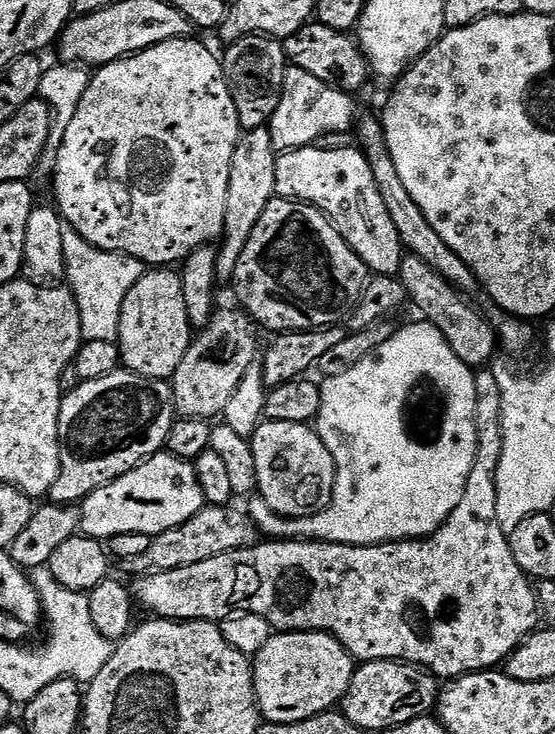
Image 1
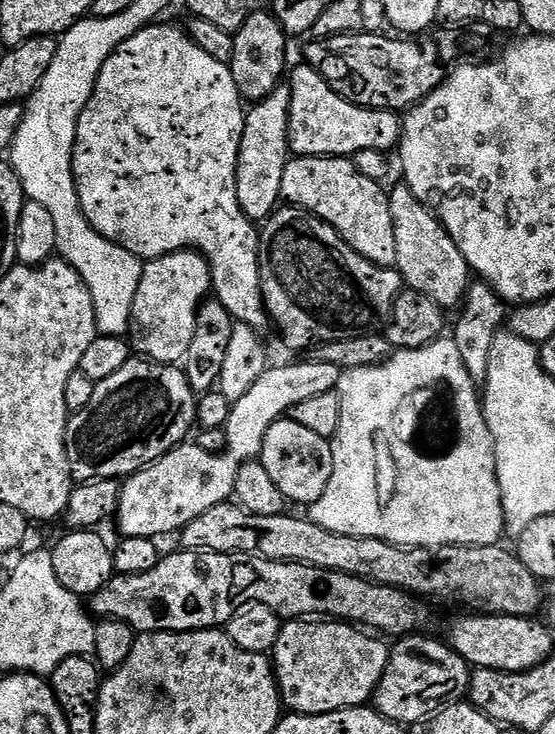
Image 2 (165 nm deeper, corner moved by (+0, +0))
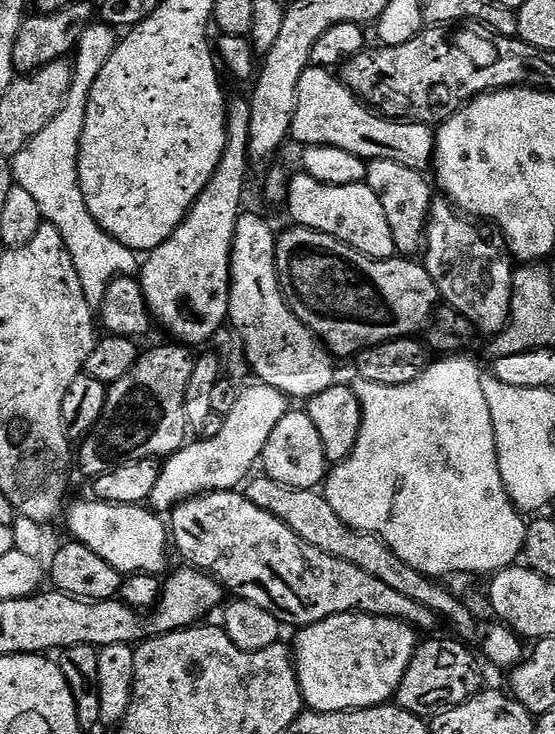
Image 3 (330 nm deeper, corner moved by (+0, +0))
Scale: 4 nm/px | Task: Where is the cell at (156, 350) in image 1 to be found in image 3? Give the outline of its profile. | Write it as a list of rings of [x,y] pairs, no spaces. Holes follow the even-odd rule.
[[[247,99],[228,104],[228,145],[224,161],[214,178],[202,190],[188,217],[158,246],[147,253],[138,273],[144,300],[153,321],[169,332],[173,341],[184,346],[204,344],[228,320],[232,285],[232,243],[242,214],[244,187],[248,184],[248,139],[250,103]]]

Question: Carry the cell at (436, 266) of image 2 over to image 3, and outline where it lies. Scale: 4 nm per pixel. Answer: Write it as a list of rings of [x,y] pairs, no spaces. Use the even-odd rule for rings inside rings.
[[[370,160],[367,161],[367,166],[366,182],[372,187],[374,194],[378,194],[386,210],[386,222],[390,222],[390,234],[394,234],[397,253],[404,258],[415,257],[424,246],[424,232],[428,228],[428,215],[434,199],[433,185],[430,180],[428,185],[425,173],[421,169],[402,166],[402,162]]]

